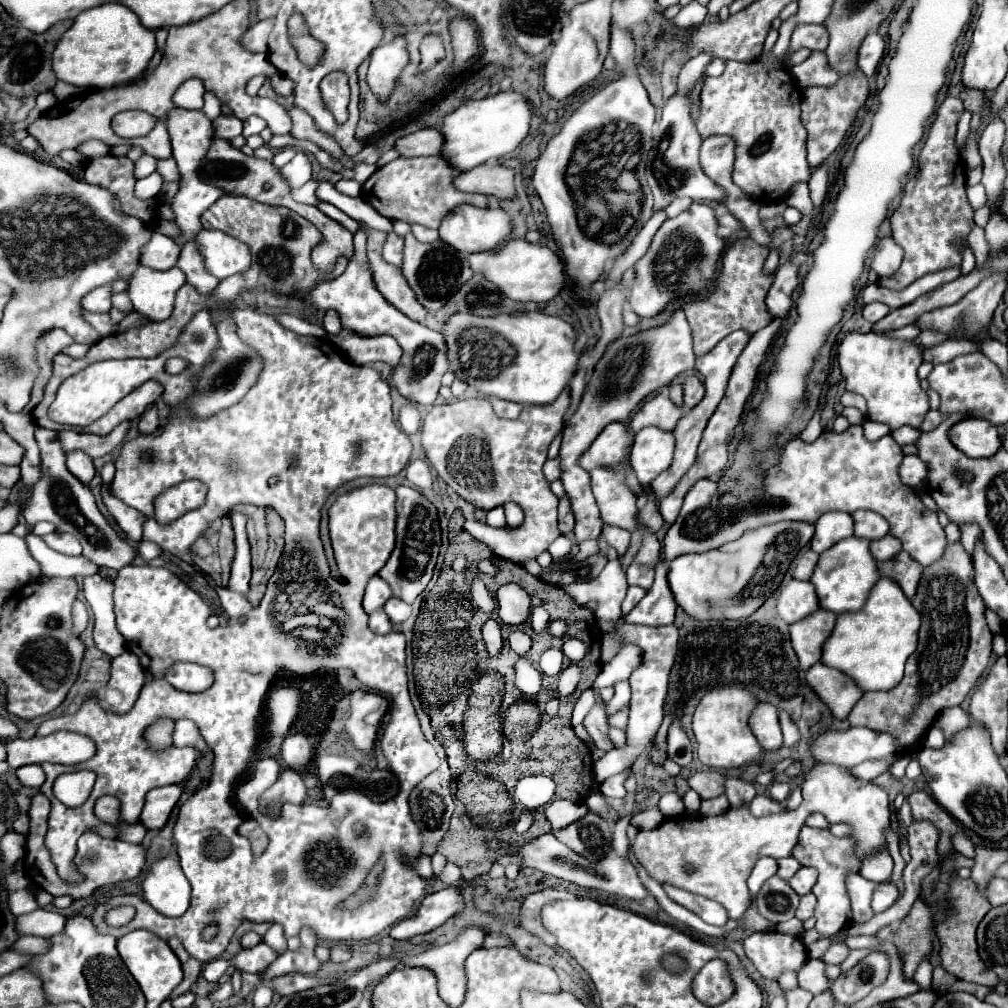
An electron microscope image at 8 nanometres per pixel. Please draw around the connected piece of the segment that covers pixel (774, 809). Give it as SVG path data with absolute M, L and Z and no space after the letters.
M757 794L753 798L753 802L749 804L749 810L753 816L769 816L769 814L779 814L781 810L785 810L785 806L769 796L763 796L763 794Z

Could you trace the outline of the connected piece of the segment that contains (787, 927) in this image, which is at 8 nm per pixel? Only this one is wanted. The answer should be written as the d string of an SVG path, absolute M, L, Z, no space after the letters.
M791 918L783 924L777 924L777 930L785 932L785 934L791 934L791 936L799 936L803 932L803 922L799 918Z

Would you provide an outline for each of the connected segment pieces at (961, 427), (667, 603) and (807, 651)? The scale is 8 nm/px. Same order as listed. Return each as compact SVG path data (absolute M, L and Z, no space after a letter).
M983 418L959 420L953 430L949 430L949 440L971 458L993 456L1001 448L997 428Z
M659 562L651 590L623 618L623 621L645 626L665 626L665 624L673 624L675 610L677 610L677 602L667 584L667 564Z
M817 610L807 618L789 626L793 650L799 658L801 670L809 670L821 658L821 646L829 638L835 626L835 614L827 610Z

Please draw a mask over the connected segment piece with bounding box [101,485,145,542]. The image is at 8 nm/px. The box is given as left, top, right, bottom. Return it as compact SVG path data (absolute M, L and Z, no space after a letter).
M103 485L102 500L109 514L113 516L115 524L121 528L123 534L129 536L133 542L141 542L141 526L145 522L145 516L141 512L124 504L111 491L109 485Z

